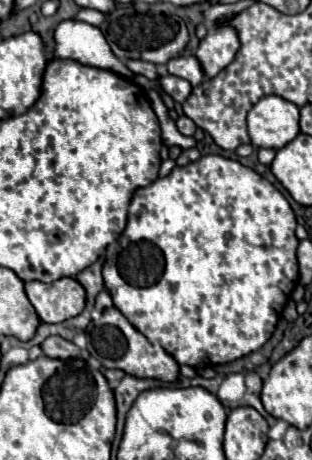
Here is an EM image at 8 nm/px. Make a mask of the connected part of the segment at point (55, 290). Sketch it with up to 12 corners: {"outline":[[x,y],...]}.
{"outline":[[75,278],[25,282],[27,298],[47,324],[85,308]]}

